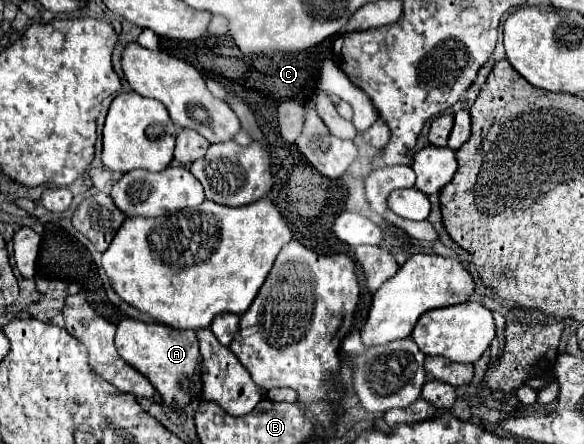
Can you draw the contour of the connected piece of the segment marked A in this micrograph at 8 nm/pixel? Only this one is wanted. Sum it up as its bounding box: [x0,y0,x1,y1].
[115,318,201,408]

